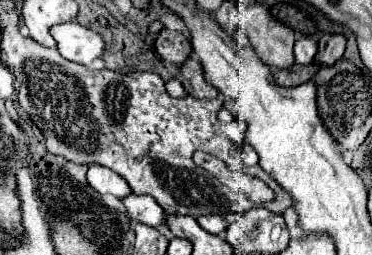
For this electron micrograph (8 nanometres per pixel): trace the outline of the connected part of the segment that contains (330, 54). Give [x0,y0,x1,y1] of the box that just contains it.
[315,34,347,66]

